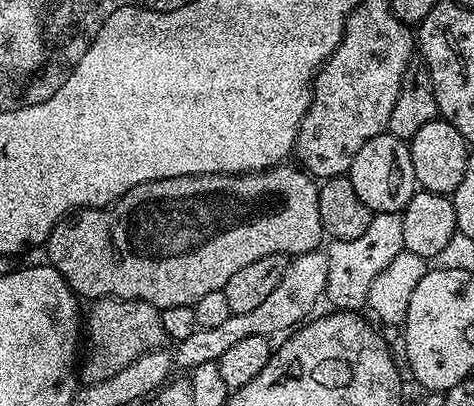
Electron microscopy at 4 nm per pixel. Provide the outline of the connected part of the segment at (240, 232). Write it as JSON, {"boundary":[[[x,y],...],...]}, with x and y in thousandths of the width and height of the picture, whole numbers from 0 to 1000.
{"boundary":[[[610,406],[576,409],[570,419],[546,419],[538,429],[405,429],[403,433],[304,448],[276,463],[276,473],[268,473],[236,507],[198,507],[158,517],[150,527],[139,527],[129,549],[103,576],[103,591],[91,608],[93,623],[103,623],[101,653],[114,655],[133,680],[133,690],[141,690],[154,722],[173,736],[281,736],[329,754],[335,766],[371,754],[405,756],[428,729],[437,729],[437,719],[473,714],[479,690],[487,690],[487,680],[496,680],[496,670],[504,670],[504,660],[521,660],[521,650],[530,650],[536,640],[555,640],[555,631],[580,631],[582,626],[603,631],[637,626],[667,616],[679,603],[681,569],[673,542],[671,451],[641,416],[629,414],[624,406],[618,406],[620,411]]]}

